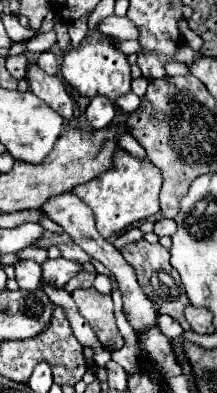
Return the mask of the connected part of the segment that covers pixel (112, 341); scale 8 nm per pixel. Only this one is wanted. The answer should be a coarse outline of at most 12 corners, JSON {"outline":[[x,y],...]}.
{"outline":[[75,290],[81,316],[113,352],[125,340],[115,324],[113,298]]}

